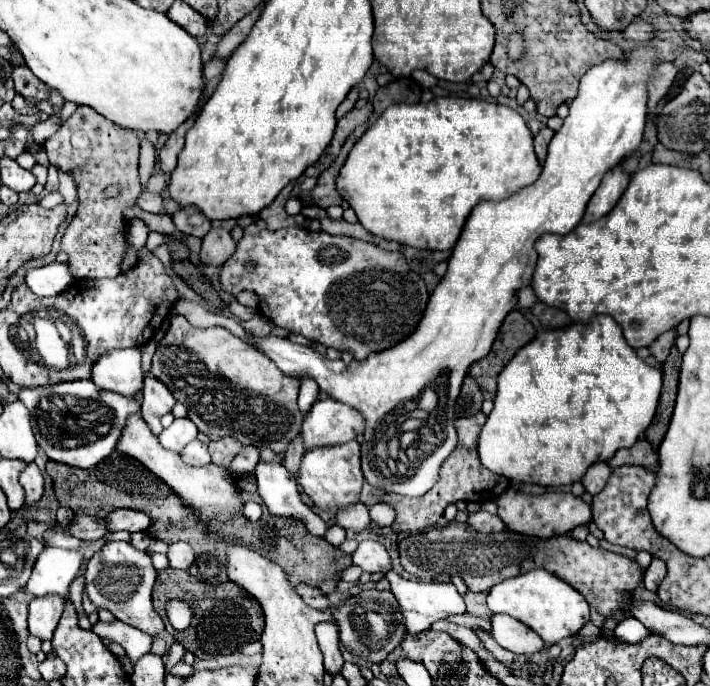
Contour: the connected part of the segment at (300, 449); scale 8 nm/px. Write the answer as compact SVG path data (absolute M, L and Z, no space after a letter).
M299 433L299 435L289 443L287 453L285 453L285 463L283 463L293 475L295 475L297 469L299 469L299 463L301 463L303 453L305 453L305 443L303 443L303 437L301 437L301 433Z

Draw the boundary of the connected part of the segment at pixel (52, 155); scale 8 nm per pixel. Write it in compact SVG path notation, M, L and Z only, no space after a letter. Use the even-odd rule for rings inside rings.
M77 107L77 111L61 125L61 129L45 141L49 163L65 173L69 173L75 179L77 193L79 193L79 209L69 223L63 239L61 239L61 251L69 255L69 271L73 279L103 279L103 277L117 277L117 271L121 271L121 263L125 259L127 249L131 249L127 237L125 237L125 215L123 211L127 207L137 207L137 197L143 191L143 185L139 181L137 173L137 161L139 161L139 147L141 139L137 133L129 129L121 129L119 125L113 125L109 119L99 115L95 109L89 107ZM115 187L119 189L119 195L107 197L105 189Z

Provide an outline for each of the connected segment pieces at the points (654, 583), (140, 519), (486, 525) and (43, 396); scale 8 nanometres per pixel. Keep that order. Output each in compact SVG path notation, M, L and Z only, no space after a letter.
M655 557L655 559L651 561L651 565L645 569L643 585L645 585L649 591L657 591L659 583L665 579L665 575L667 575L667 565L665 565L665 561L661 561L661 559Z
M117 509L107 515L109 531L147 531L151 525L151 517L143 511L133 509Z
M477 511L477 513L469 515L469 521L467 523L473 529L483 531L483 533L493 533L493 531L503 531L505 529L505 523L501 521L499 515L489 515L485 511Z
M67 381L41 389L21 389L19 401L29 409L33 433L47 457L81 469L101 463L115 451L127 419L141 407L137 399L133 401L119 393L97 389L93 381Z

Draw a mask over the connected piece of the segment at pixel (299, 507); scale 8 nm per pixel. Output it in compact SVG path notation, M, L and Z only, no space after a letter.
M259 463L255 469L255 477L257 477L257 491L271 515L295 517L307 523L309 533L323 537L329 525L301 501L297 483L283 465Z

